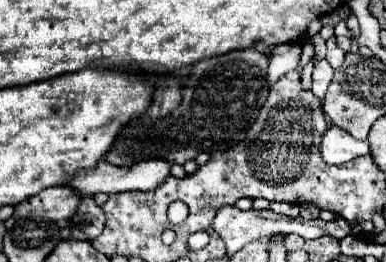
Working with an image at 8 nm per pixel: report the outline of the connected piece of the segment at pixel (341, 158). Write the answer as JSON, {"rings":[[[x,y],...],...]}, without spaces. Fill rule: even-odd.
{"rings":[[[339,127],[327,129],[321,143],[321,157],[329,165],[341,165],[353,161],[361,155],[369,155],[369,143],[353,139],[347,131]]]}

